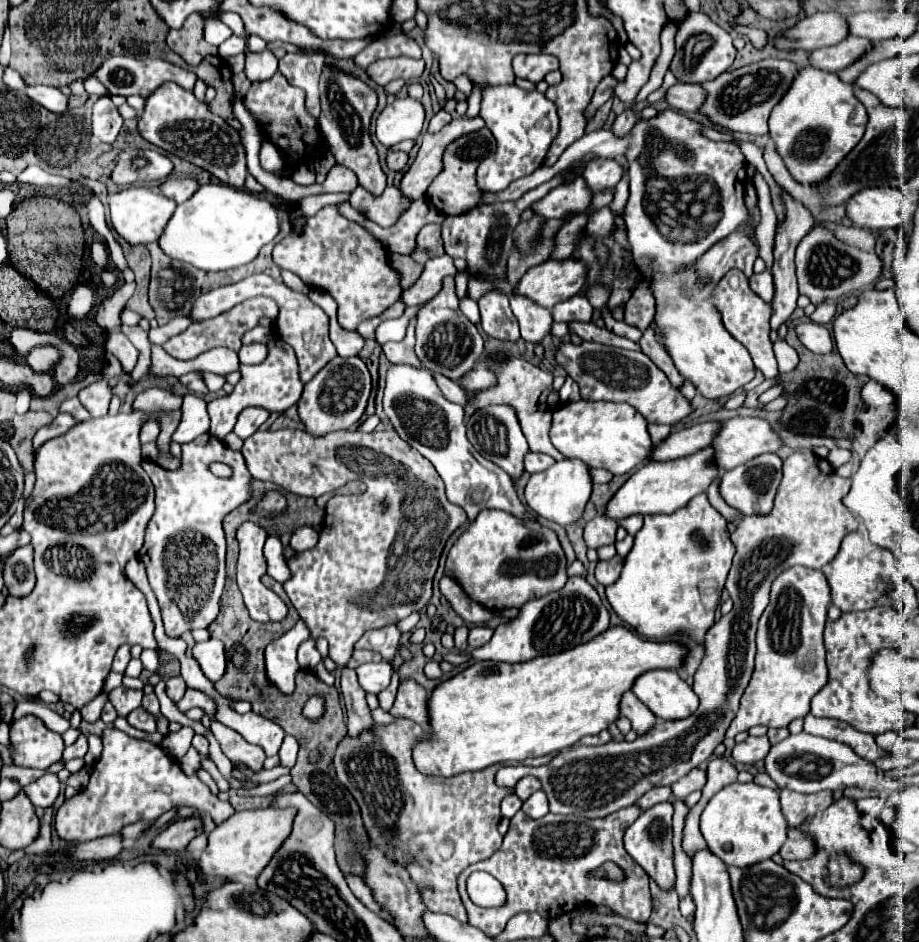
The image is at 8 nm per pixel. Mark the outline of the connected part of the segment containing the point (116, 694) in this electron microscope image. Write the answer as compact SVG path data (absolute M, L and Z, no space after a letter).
M124 686L112 690L108 696L110 696L110 702L114 704L118 716L128 716L142 702L142 690L132 690L132 688L124 688Z

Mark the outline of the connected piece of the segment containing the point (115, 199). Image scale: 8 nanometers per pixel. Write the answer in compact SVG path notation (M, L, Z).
M130 186L130 188L124 188L110 198L112 226L132 246L156 242L160 238L160 234L164 232L164 226L168 224L174 210L176 210L176 204L170 198L154 192L148 186Z

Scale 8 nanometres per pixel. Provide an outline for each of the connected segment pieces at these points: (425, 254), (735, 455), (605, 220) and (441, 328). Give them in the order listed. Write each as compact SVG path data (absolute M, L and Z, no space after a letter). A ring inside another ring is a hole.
M426 224L416 236L416 250L410 254L414 262L426 264L430 258L444 254L440 224Z
M732 418L718 428L710 446L714 450L714 464L726 472L764 452L776 452L782 444L766 420Z
M606 206L606 208L594 210L590 214L590 222L586 226L586 232L592 232L592 234L598 234L598 236L608 236L612 224L614 224L614 212Z
M446 276L442 280L442 290L424 302L416 314L416 356L426 370L448 376L458 382L462 374L468 374L478 358L484 354L484 342L478 328L460 312L458 298L454 292L454 278Z

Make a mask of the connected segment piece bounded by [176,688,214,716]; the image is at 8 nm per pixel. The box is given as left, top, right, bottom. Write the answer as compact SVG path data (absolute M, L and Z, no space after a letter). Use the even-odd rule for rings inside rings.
M192 688L186 690L184 698L177 702L176 706L178 706L178 710L182 713L194 707L204 708L208 716L214 712L214 702L206 694L202 694L198 690L192 690Z

